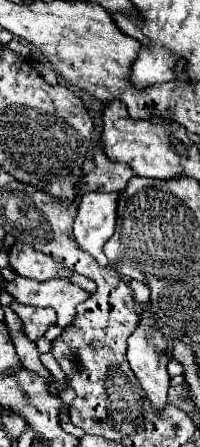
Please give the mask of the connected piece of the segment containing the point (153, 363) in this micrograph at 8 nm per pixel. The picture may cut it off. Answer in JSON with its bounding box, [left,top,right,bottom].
[127,314,169,412]

